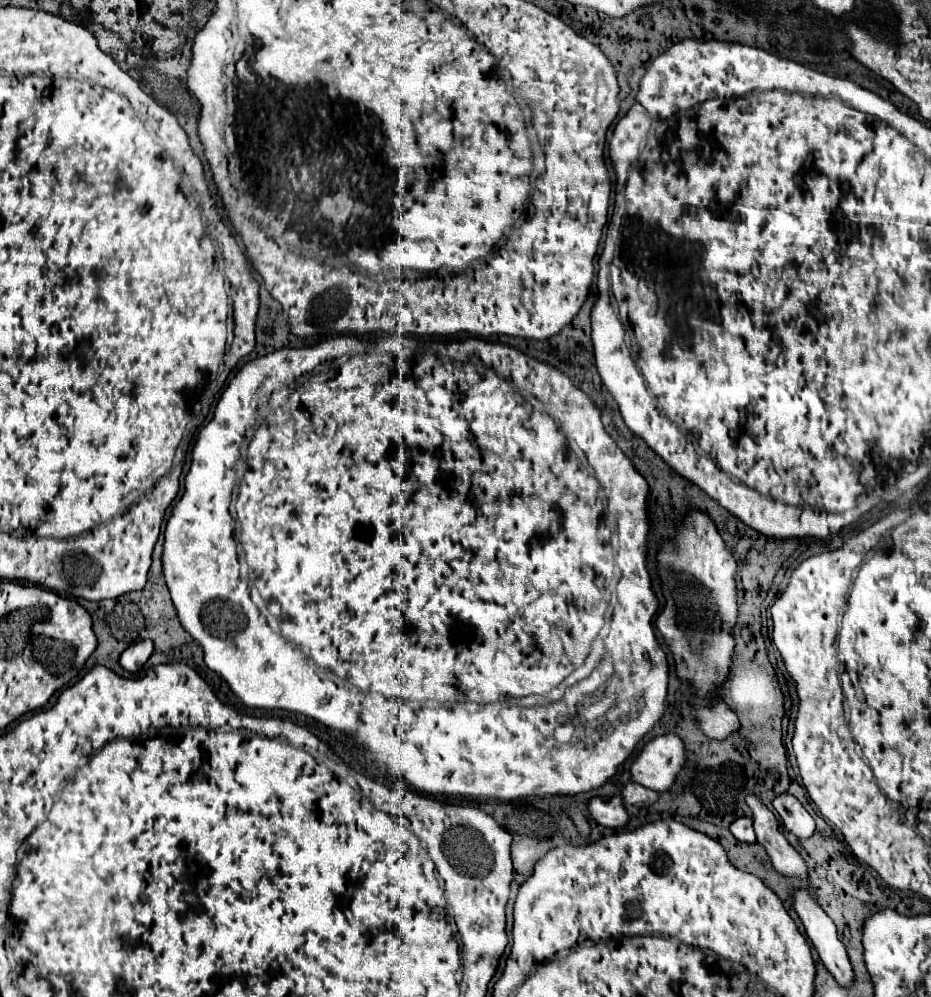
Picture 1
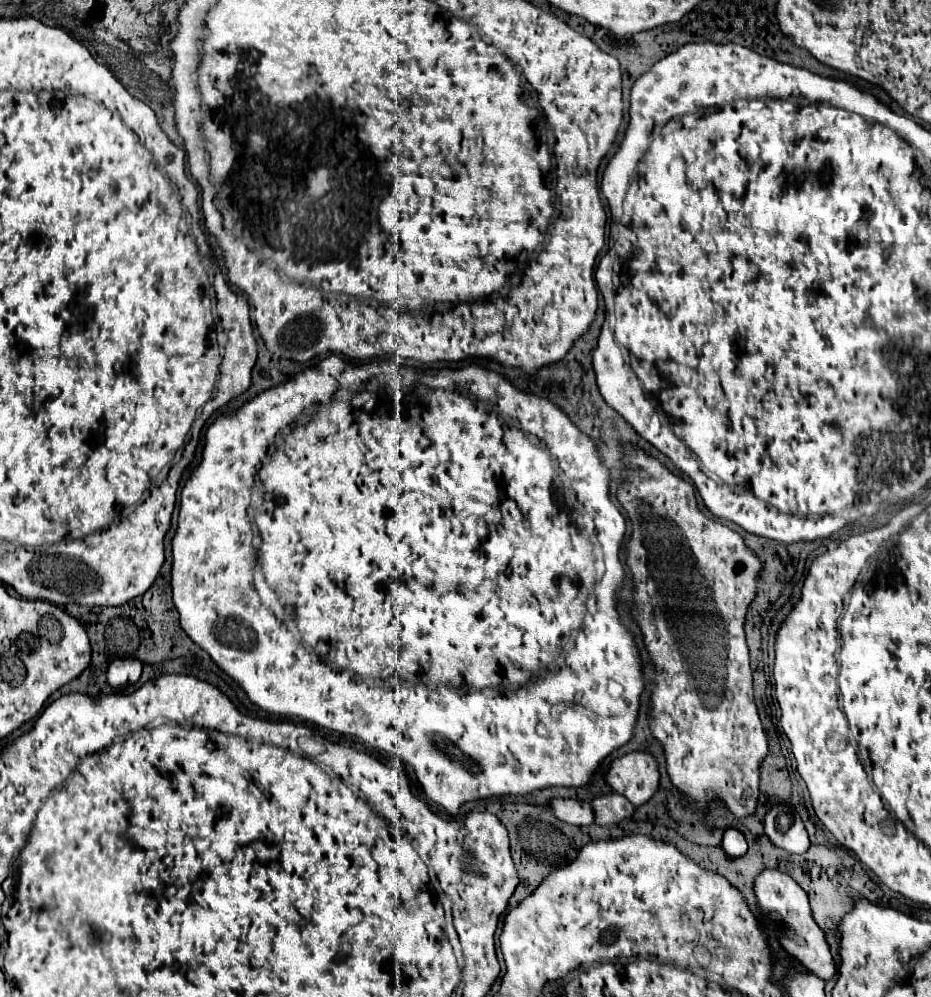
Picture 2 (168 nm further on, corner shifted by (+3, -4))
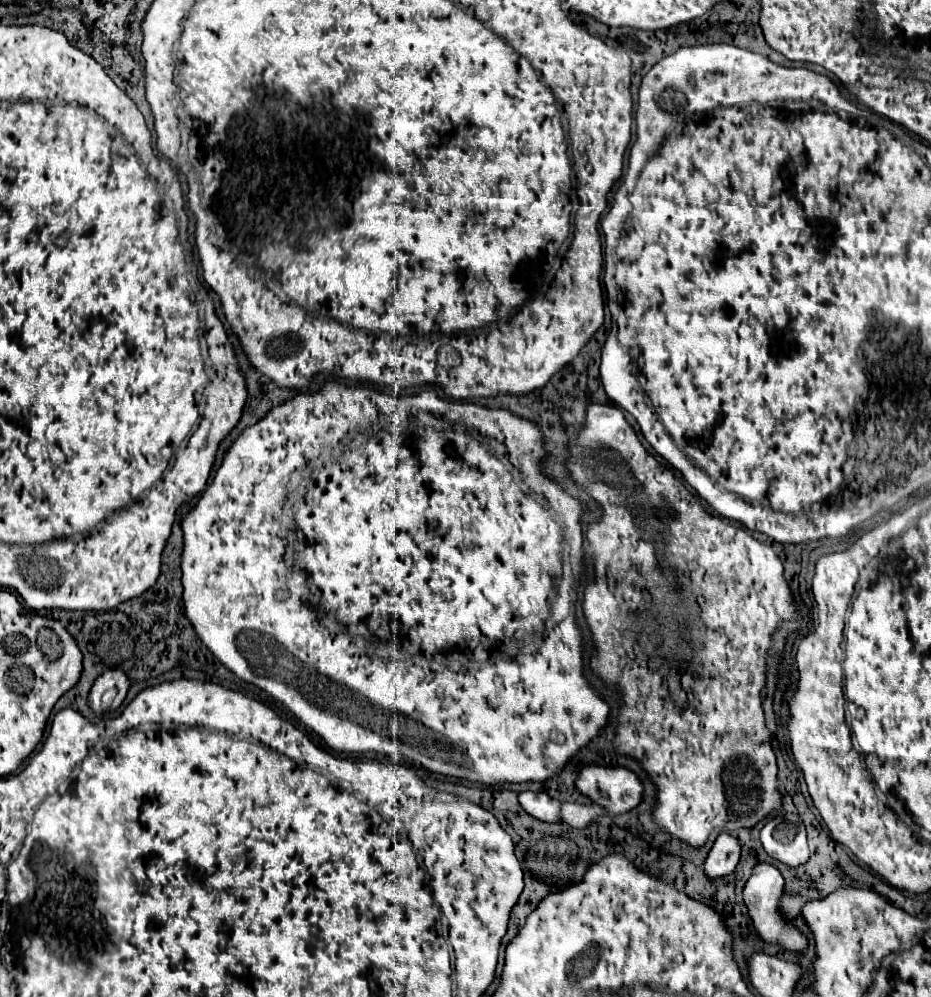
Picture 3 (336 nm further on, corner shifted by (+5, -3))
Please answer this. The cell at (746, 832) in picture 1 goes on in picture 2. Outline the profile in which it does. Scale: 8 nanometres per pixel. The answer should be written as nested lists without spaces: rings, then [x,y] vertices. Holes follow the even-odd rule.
[[[726,829],[724,833],[724,841],[722,841],[722,849],[730,855],[730,857],[740,857],[746,853],[748,845],[746,845],[746,837],[740,829]]]

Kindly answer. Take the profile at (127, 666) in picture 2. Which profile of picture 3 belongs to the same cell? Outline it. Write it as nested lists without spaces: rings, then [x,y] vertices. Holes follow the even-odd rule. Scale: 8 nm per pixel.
[[[106,670],[102,676],[96,678],[88,694],[88,704],[98,716],[116,712],[122,706],[128,688],[130,682],[122,670]]]

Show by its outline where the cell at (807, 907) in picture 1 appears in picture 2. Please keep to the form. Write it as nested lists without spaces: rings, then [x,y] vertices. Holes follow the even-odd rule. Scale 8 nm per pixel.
[[[772,869],[762,871],[756,877],[754,891],[756,891],[760,915],[762,917],[768,917],[768,919],[780,919],[780,923],[784,925],[784,931],[778,933],[782,947],[796,961],[800,961],[808,971],[812,971],[814,975],[818,975],[820,979],[824,979],[824,981],[832,979],[836,975],[836,963],[832,959],[830,945],[826,943],[826,933],[814,921],[812,907],[810,907],[810,901],[808,901],[806,891],[790,875],[780,873],[780,871],[772,871]]]

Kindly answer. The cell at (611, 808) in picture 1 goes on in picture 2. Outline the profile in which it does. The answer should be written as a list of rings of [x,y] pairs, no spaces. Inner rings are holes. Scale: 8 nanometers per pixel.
[[[554,797],[550,807],[554,809],[554,815],[572,825],[594,825],[592,817],[592,805],[588,801],[578,801],[578,799],[562,799]]]

